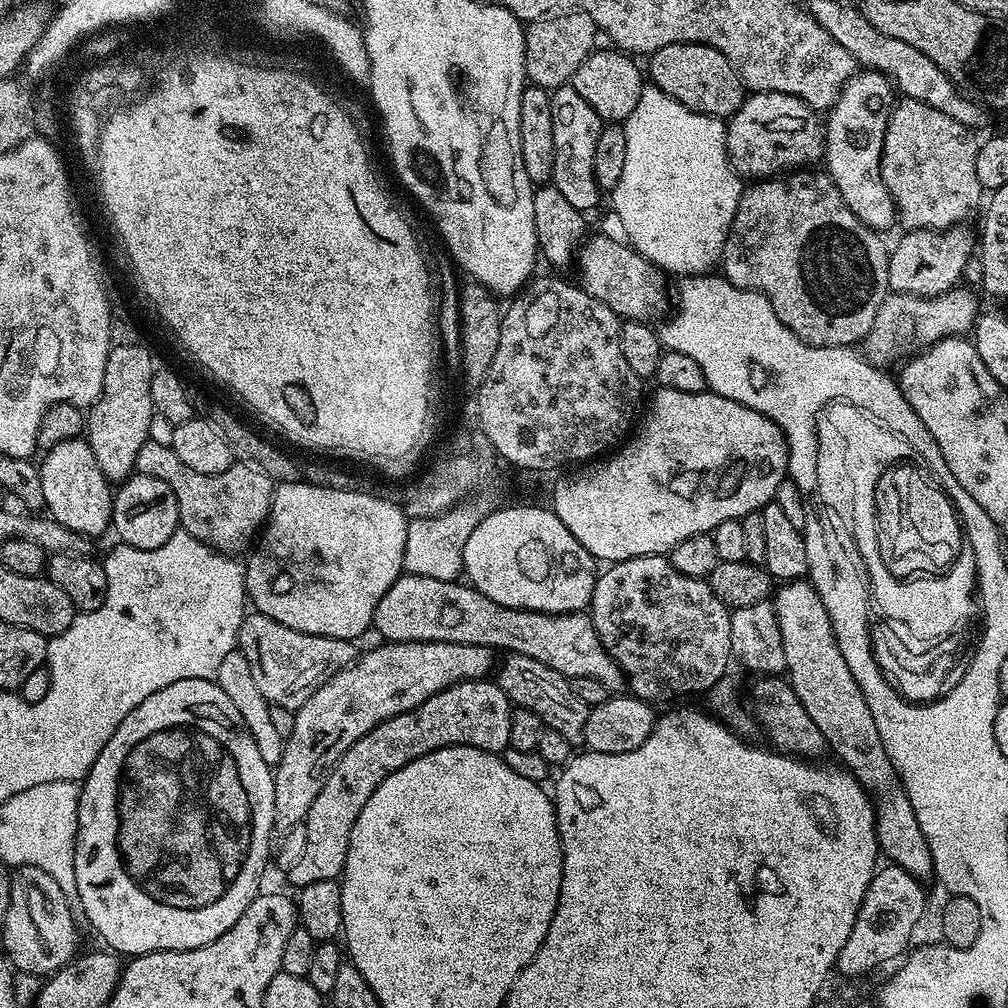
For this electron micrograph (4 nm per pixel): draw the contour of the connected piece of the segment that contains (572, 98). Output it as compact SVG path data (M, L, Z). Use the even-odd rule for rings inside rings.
M570 86L557 88L552 92L550 114L554 118L554 170L550 181L551 187L556 188L558 194L562 194L562 198L566 198L570 206L574 206L574 210L585 214L591 213L591 208L598 207L602 197L602 191L594 174L594 149L598 146L601 118L598 114L594 114L594 106L590 106L590 102L586 102L586 98L582 98L582 94L578 94L578 90Z

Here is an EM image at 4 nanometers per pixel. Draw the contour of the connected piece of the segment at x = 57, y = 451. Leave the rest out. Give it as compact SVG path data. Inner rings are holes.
M87 439L58 442L58 446L47 449L43 456L44 461L39 461L38 467L47 515L79 536L95 538L104 531L107 533L112 523L114 488L102 470L98 470L98 461L94 459L94 450L90 450Z

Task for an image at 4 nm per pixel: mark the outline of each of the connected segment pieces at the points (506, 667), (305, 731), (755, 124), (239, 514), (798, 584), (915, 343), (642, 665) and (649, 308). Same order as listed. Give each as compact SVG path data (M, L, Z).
M513 652L505 657L501 664L499 661L494 672L496 685L508 695L516 708L534 710L534 714L542 718L545 728L558 730L562 738L566 738L574 746L579 745L584 739L589 705L584 704L578 694L574 694L569 677L558 674L558 670L550 670L550 666L526 654Z
M380 642L377 648L368 653L357 655L356 661L334 674L302 706L296 709L294 718L294 734L284 741L284 753L279 764L275 765L272 781L274 782L274 822L273 829L277 833L289 832L294 826L302 824L310 814L310 806L314 806L314 798L326 786L326 778L334 770L334 766L374 726L394 718L398 714L406 714L406 710L414 710L426 702L434 694L467 680L483 680L493 671L493 649L486 646L474 646L462 642Z
M752 92L726 124L728 161L732 164L732 171L741 178L771 178L815 165L812 164L815 160L817 163L824 158L824 126L825 121L812 111L810 105L803 104L790 94Z
M149 439L142 450L138 450L134 472L137 476L162 478L162 482L174 490L174 498L178 498L180 528L206 546L225 554L240 554L236 552L244 547L247 549L257 539L272 509L274 482L262 474L262 470L249 464L234 462L222 470L222 474L198 474L198 470L190 470L190 466L174 454L172 447Z
M807 579L789 580L781 583L774 592L774 607L776 617L778 618L778 626L782 630L782 651L786 654L786 666L784 672L789 684L792 685L794 694L798 694L798 702L802 702L802 706L806 706L806 714L810 714L810 718L814 721L814 726L818 726L818 730L822 730L822 738L826 738L831 755L836 755L841 765L847 771L851 772L853 778L863 786L865 792L869 793L874 801L876 809L876 843L879 851L889 856L891 863L895 867L906 870L909 874L916 877L917 880L927 881L927 876L933 875L932 855L930 854L930 846L926 846L926 834L922 834L922 826L918 826L918 818L914 814L914 806L910 806L910 798L904 793L904 786L897 776L894 766L890 762L890 758L886 754L886 746L882 746L882 738L878 735L878 726L874 723L874 714L870 714L870 706L866 706L866 698L862 694L862 690L858 686L858 682L854 682L854 674L850 674L850 666L846 666L846 658L842 658L842 650L838 650L838 638L834 638L834 626L830 622L830 614L826 614L826 606L822 606L822 598L818 598L816 588Z
M955 286L938 296L913 296L902 292L889 294L882 306L878 306L878 318L874 318L870 334L866 334L862 341L863 355L871 364L889 366L895 360L907 361L939 340L971 333L978 315L976 296L962 287Z
M667 555L663 556L631 556L628 560L617 560L609 563L608 568L599 573L594 586L594 594L590 605L590 615L592 625L598 634L598 638L602 642L602 646L612 655L612 659L616 661L624 670L624 678L626 688L631 695L637 696L640 700L649 702L657 702L663 696L684 696L687 692L700 692L711 690L725 679L724 672L730 665L732 660L732 647L730 646L730 618L732 613L728 607L718 598L718 594L714 594L711 583L707 579L699 580L698 578L690 578L686 574L682 574L678 570L674 570L674 566L669 562Z
M603 234L595 235L589 235L578 248L580 287L594 298L598 298L598 302L610 306L610 310L614 310L614 314L624 320L655 321L655 316L668 308L668 288L664 285L665 273L656 268L645 256L635 252L631 244L623 239Z

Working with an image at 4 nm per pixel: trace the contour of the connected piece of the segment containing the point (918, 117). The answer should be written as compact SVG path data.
M895 101L886 126L880 173L905 229L952 229L963 225L967 216L981 207L982 189L974 167L981 141L976 136L973 129L954 122L950 114L942 114L934 106L926 106L926 102Z

